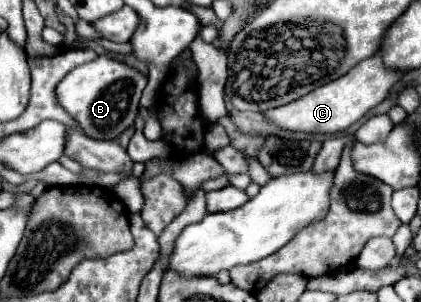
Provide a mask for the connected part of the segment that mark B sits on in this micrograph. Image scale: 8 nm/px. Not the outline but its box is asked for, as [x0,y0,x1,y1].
[56,54,148,140]

